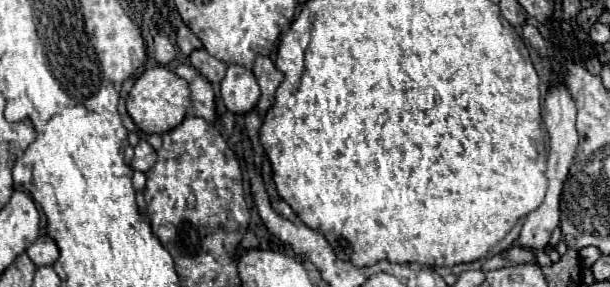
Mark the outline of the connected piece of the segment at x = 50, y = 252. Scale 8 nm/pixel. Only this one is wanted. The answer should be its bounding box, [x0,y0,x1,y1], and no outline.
[27,236,59,266]

